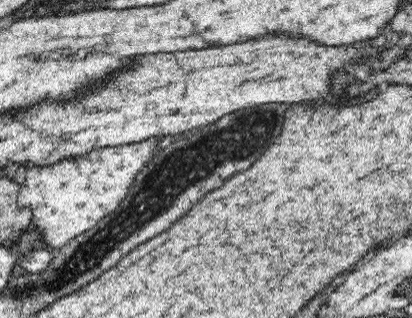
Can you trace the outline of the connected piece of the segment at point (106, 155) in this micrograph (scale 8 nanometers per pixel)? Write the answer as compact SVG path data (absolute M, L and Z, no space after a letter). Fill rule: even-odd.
M148 138L130 146L96 148L80 158L62 160L46 168L28 168L17 203L20 208L31 210L31 225L40 231L44 248L60 250L76 236L94 228L106 214L114 212L127 195L136 172L158 152L156 143Z

